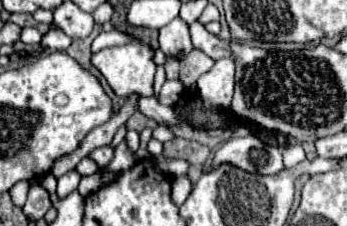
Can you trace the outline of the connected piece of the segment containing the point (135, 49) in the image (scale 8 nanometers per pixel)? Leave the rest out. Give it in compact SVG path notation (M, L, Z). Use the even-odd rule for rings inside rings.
M128 43L120 47L106 47L92 53L92 65L102 73L118 97L132 93L152 97L152 81L156 65L152 63L150 47L142 43Z

